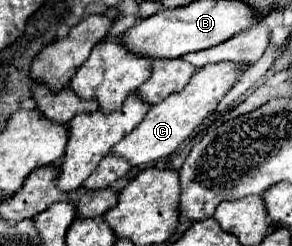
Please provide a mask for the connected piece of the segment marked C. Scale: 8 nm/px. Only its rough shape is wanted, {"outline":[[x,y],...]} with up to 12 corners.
{"outline":[[246,64],[200,68],[114,146],[132,166],[170,156]]}

